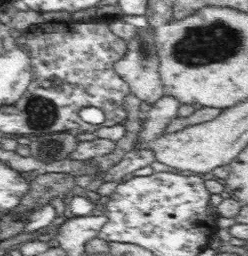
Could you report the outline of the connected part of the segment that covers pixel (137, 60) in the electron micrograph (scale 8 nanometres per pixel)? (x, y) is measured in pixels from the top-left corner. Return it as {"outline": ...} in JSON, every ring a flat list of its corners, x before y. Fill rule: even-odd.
{"outline":[[140,28,139,33,128,42,129,52,114,63,114,71,124,78,132,95,151,106,164,96,160,58,153,34,151,28]]}

